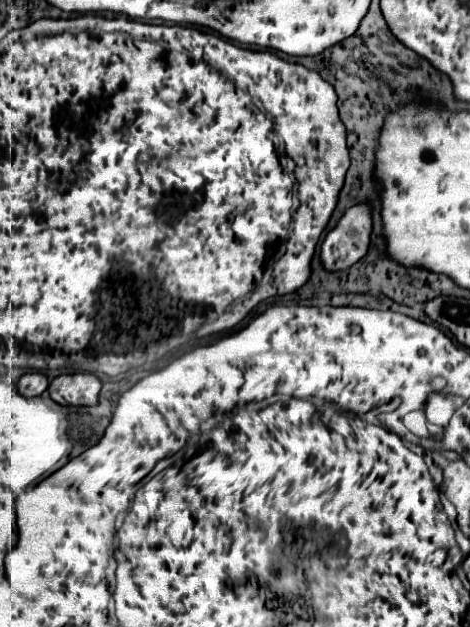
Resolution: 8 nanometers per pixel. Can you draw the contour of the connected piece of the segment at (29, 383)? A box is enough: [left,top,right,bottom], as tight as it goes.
[19,373,49,397]

